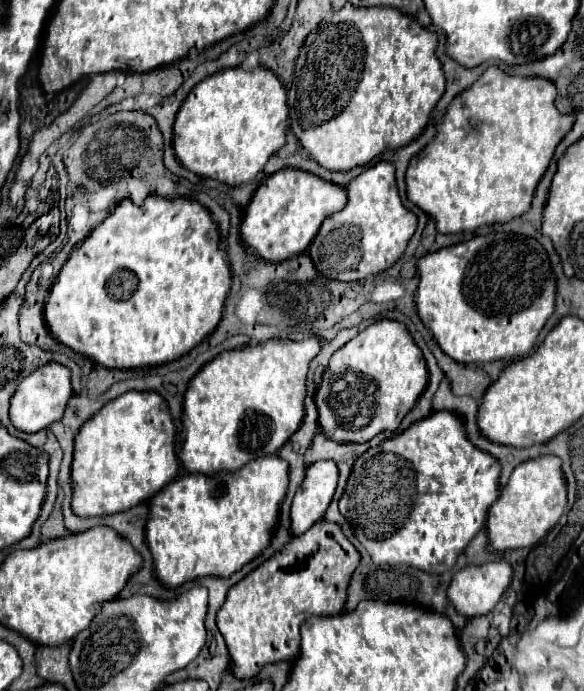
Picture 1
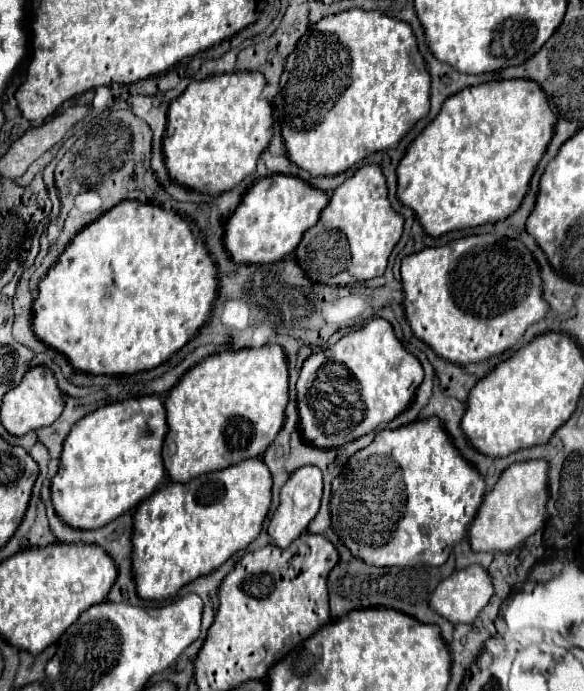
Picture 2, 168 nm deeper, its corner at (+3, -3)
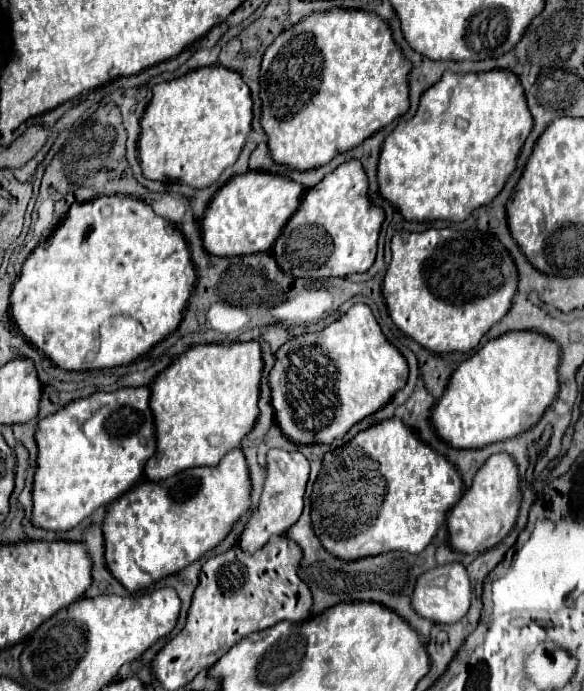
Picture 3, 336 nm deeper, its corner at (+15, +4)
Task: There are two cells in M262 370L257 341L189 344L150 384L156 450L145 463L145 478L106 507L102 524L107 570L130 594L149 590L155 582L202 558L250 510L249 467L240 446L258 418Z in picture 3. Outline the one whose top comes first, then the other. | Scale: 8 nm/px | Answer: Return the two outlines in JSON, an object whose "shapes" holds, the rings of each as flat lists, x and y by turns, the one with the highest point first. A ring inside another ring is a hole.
{"shapes":[[[235,341,234,343,204,343,185,347,183,353,175,357,170,365,166,365,162,371,156,374,153,383,150,384,150,408,153,414,153,427,156,440,156,450,153,457,149,457,144,467,144,477,151,482,159,482,174,476,175,474,198,466,216,466,224,454,228,454,235,448,240,448,243,438,253,428,258,418,258,399,260,394,261,376,263,370,262,351,257,341]],[[240,448,224,454,216,466,187,468,159,482,142,479,106,507,102,533,107,570,130,594,151,589,155,582,180,572,216,548,235,522,250,510,250,496,249,467]]]}

